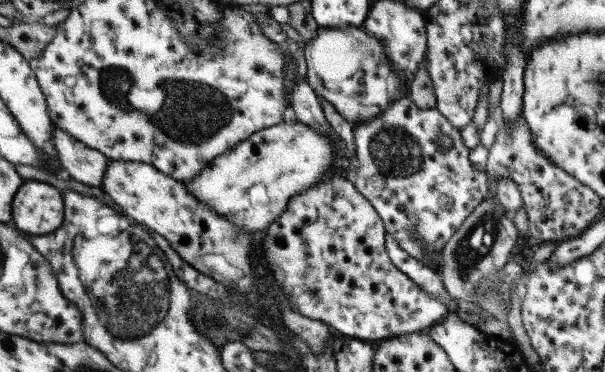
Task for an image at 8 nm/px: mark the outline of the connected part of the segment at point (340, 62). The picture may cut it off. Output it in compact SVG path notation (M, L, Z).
M361 27L320 28L314 38L306 41L303 48L306 63L305 82L310 85L316 96L321 96L328 101L351 126L356 125L356 122L366 121L382 114L392 101L407 96L409 83L394 72L393 65L390 64L390 60L386 58L377 41Z

